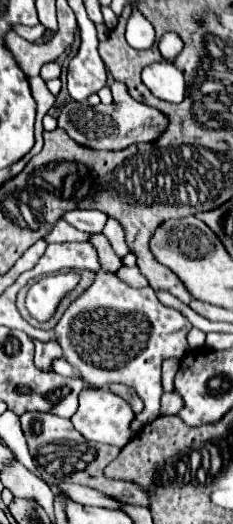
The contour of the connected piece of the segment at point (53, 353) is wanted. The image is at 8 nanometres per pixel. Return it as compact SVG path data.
M34 341L36 345L36 359L34 359L34 365L38 365L38 369L44 369L44 371L52 371L52 361L54 359L60 359L62 357L62 349L56 341L50 341L50 343L40 343L40 341Z

